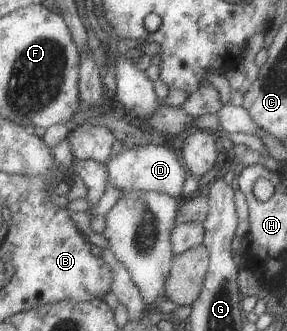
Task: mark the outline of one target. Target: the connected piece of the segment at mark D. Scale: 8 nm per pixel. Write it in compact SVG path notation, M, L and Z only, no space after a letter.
M147 144L135 149L125 149L113 156L107 162L110 185L128 191L161 192L172 195L178 199L183 198L183 183L188 176L183 159L177 156L171 145Z

